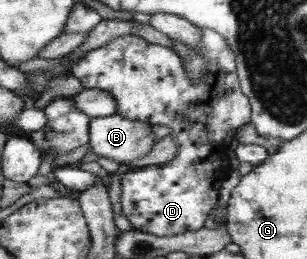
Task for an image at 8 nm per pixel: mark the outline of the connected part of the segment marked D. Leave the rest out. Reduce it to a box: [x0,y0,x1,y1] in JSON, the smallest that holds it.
[72,28,252,236]

